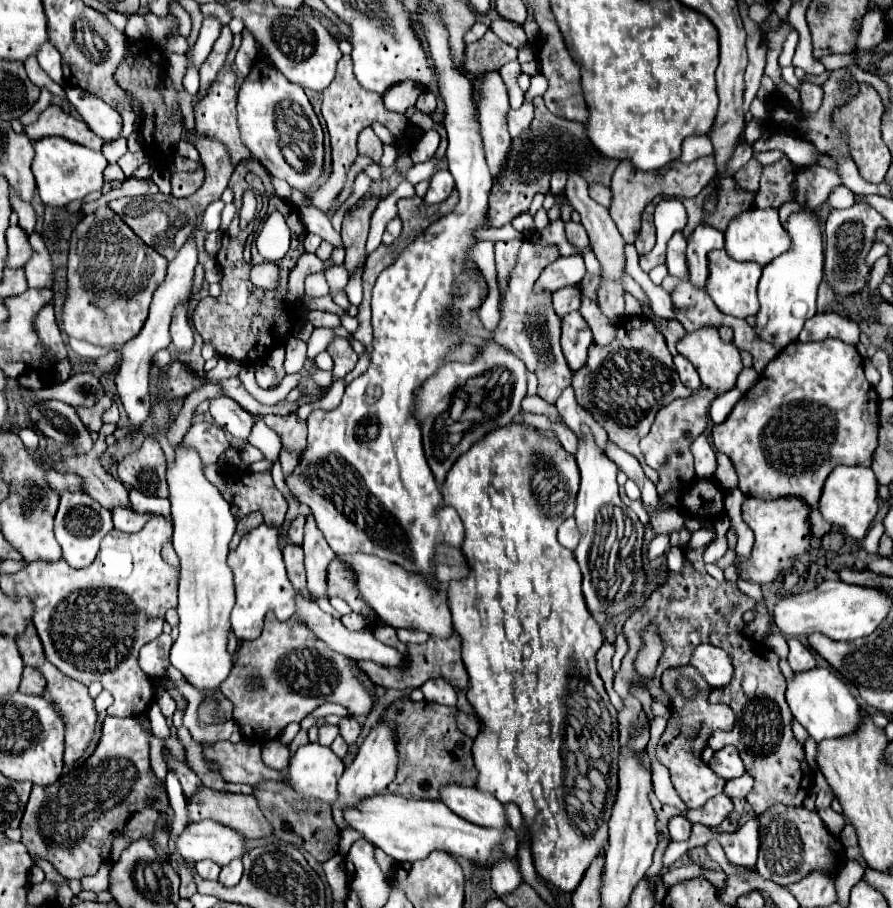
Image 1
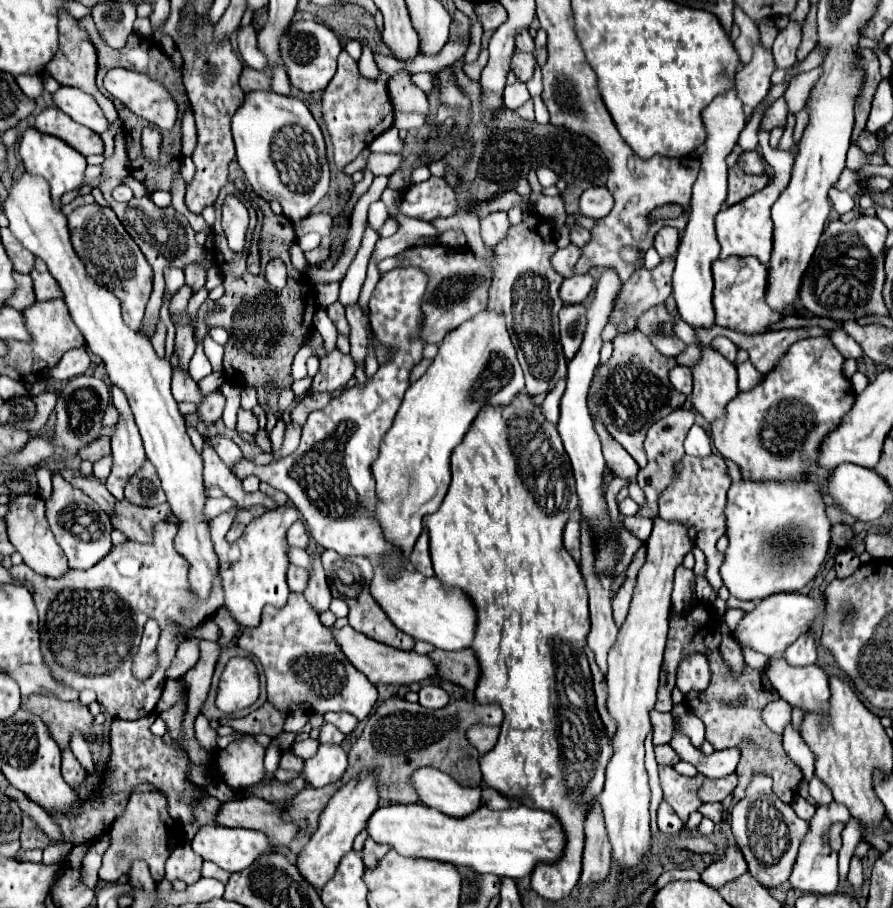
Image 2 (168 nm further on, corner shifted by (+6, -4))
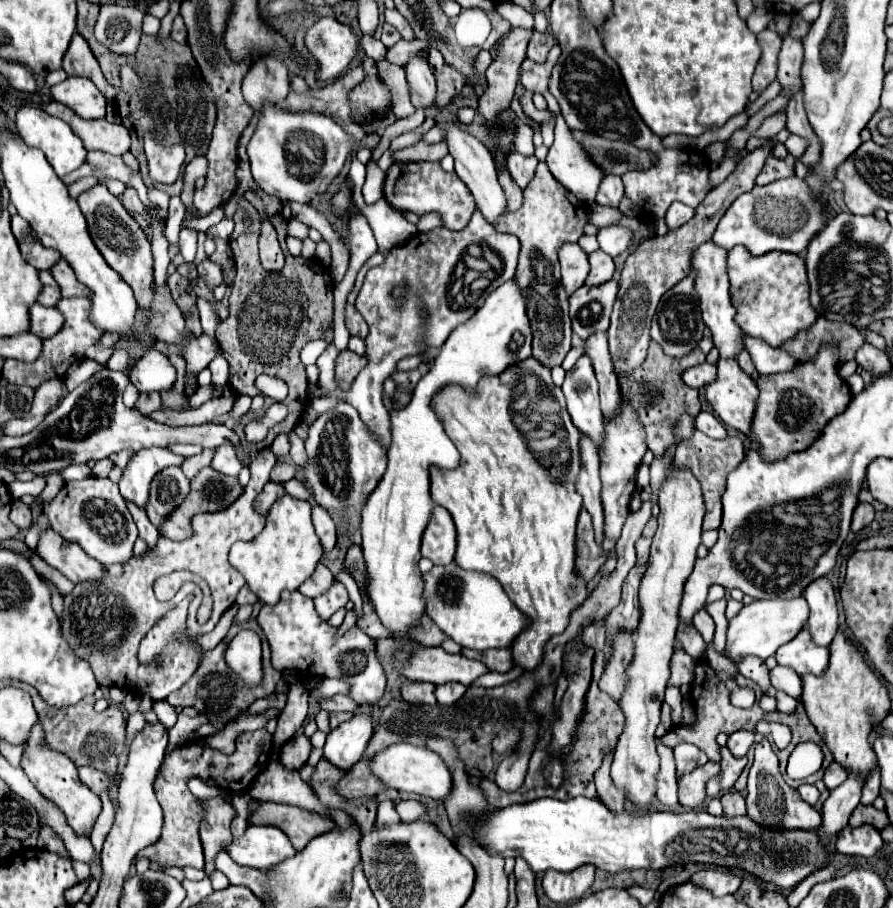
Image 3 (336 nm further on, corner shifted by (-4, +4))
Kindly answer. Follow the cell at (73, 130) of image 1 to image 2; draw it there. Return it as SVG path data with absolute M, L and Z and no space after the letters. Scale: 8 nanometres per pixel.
M58 108L42 110L36 116L34 128L42 134L52 134L52 136L64 140L66 144L70 144L74 150L78 150L84 156L104 152L104 142L96 132L92 132L90 128L74 122L70 116L66 116Z

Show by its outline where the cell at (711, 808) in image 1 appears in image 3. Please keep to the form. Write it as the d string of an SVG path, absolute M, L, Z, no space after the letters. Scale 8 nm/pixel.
M724 792L720 796L720 800L722 800L726 816L732 818L732 816L746 814L746 800L744 800L744 796L740 792Z

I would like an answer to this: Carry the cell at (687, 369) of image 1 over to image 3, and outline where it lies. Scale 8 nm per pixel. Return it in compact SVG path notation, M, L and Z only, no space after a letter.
M704 362L704 364L698 364L694 368L688 368L682 374L682 380L692 388L704 388L704 384L714 382L714 376L716 376L716 366Z

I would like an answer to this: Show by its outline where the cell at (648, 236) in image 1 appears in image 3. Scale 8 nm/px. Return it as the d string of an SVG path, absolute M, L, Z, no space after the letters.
M768 156L764 170L756 178L756 184L770 184L780 178L794 176L794 166L790 166L786 160L778 160L776 156Z

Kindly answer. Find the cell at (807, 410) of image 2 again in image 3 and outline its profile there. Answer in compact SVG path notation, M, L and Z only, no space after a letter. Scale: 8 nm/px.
M824 346L816 360L800 362L792 372L770 374L758 378L760 398L752 420L750 442L760 444L760 454L766 460L784 458L788 452L800 452L812 446L822 428L846 410L852 400L848 384L838 376L838 350Z

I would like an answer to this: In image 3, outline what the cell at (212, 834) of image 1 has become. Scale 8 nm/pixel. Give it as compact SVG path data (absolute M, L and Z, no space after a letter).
M250 824L242 838L234 840L226 852L240 864L250 868L270 868L296 854L286 834L276 826Z

